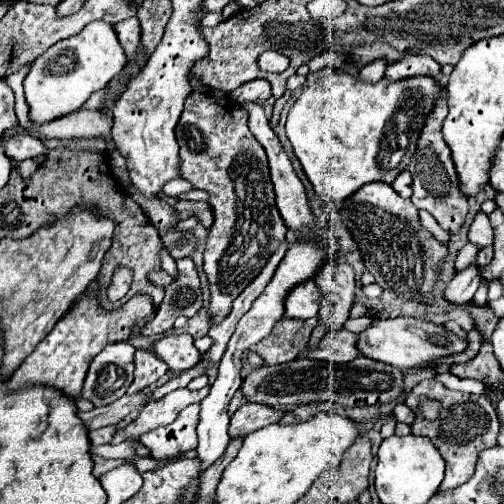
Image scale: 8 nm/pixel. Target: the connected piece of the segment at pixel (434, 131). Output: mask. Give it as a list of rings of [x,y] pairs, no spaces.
[[[442,92],[438,102],[436,102],[436,108],[428,116],[426,126],[420,134],[418,150],[408,164],[408,170],[412,174],[412,188],[414,188],[414,194],[412,194],[410,200],[416,208],[428,210],[448,234],[456,234],[462,228],[470,206],[468,206],[468,198],[460,190],[460,180],[458,180],[458,172],[456,172],[456,166],[454,166],[454,160],[452,160],[452,152],[446,146],[446,140],[444,140],[444,134],[442,134],[442,124],[444,124],[446,114],[448,114],[446,94]]]

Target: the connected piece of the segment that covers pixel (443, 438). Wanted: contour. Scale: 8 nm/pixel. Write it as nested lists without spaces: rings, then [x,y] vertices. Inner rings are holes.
[[[422,380],[414,386],[412,392],[406,394],[406,406],[410,410],[414,410],[416,420],[412,424],[412,432],[414,434],[422,434],[422,436],[432,436],[434,444],[438,444],[438,450],[442,452],[444,460],[446,460],[446,478],[442,482],[442,490],[448,488],[456,488],[460,484],[464,484],[476,466],[478,454],[490,446],[496,444],[498,440],[498,418],[494,412],[492,402],[486,396],[478,396],[478,394],[462,394],[462,392],[452,392],[446,386],[442,386],[436,380]],[[414,396],[430,396],[430,398],[438,398],[442,402],[442,412],[438,416],[438,420],[424,420],[418,410],[414,408]]]

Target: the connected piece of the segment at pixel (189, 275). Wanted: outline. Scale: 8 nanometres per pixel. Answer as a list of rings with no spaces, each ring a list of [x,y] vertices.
[[[182,258],[178,264],[178,280],[166,286],[166,296],[160,304],[160,314],[156,320],[146,324],[144,336],[156,336],[172,330],[178,316],[196,316],[202,310],[202,288],[196,264],[192,258]]]

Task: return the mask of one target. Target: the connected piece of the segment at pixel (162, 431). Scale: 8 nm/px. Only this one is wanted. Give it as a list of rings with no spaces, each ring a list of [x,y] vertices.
[[[190,404],[172,424],[142,434],[140,442],[152,452],[156,460],[170,460],[188,450],[194,450],[198,446],[198,414],[200,404]]]

